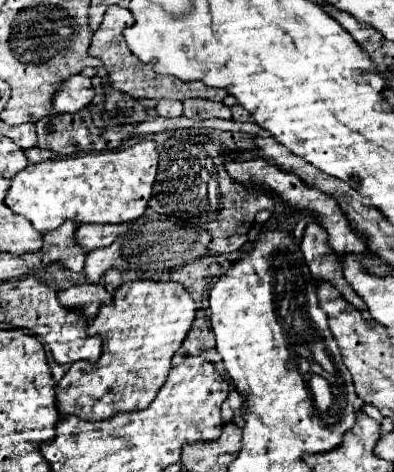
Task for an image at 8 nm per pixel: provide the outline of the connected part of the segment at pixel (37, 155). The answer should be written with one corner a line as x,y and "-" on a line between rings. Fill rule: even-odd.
40,148
24,150
24,154
26,154
26,158
28,158
30,162
42,162
42,160
48,160
48,158
56,158
54,152
50,152
50,150
40,150

